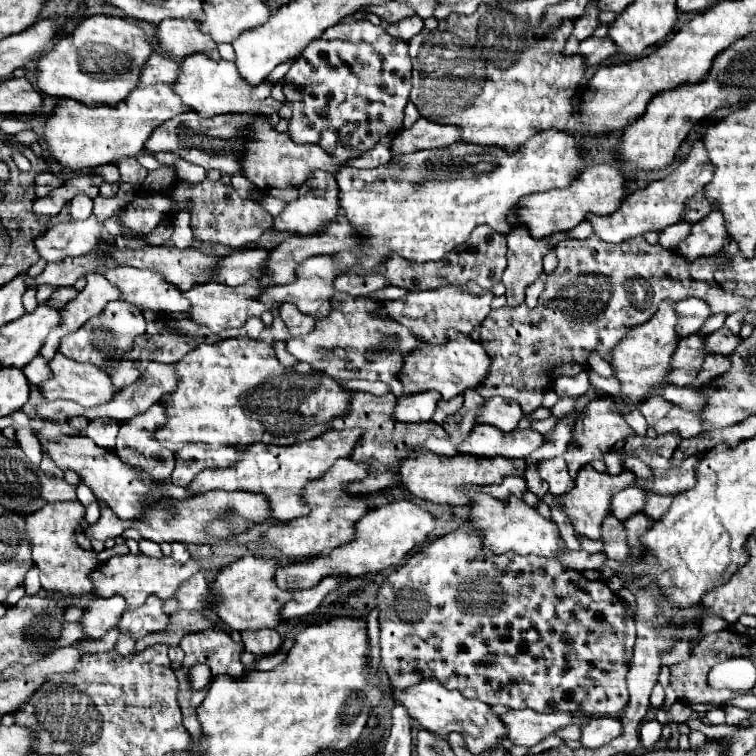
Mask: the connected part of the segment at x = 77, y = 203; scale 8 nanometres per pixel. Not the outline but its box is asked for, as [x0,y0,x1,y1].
[69,194,93,220]

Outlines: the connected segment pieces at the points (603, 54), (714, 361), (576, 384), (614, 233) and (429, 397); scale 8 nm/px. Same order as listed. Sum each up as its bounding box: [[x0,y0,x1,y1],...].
[[577,36,615,66],[690,355,732,387],[551,372,589,398],[585,142,713,244],[393,390,441,422]]

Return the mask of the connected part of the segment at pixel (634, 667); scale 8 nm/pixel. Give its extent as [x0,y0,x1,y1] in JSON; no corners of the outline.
[611,590,699,752]

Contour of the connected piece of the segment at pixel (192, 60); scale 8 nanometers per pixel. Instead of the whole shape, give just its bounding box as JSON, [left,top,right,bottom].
[173,54,281,118]

